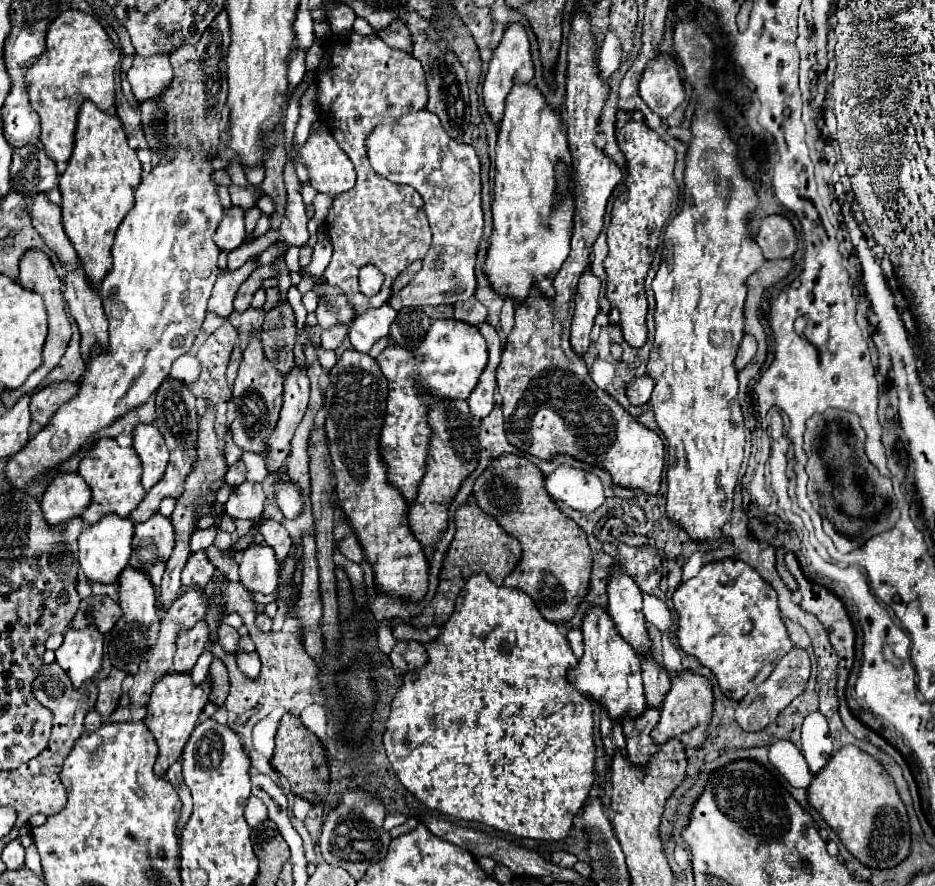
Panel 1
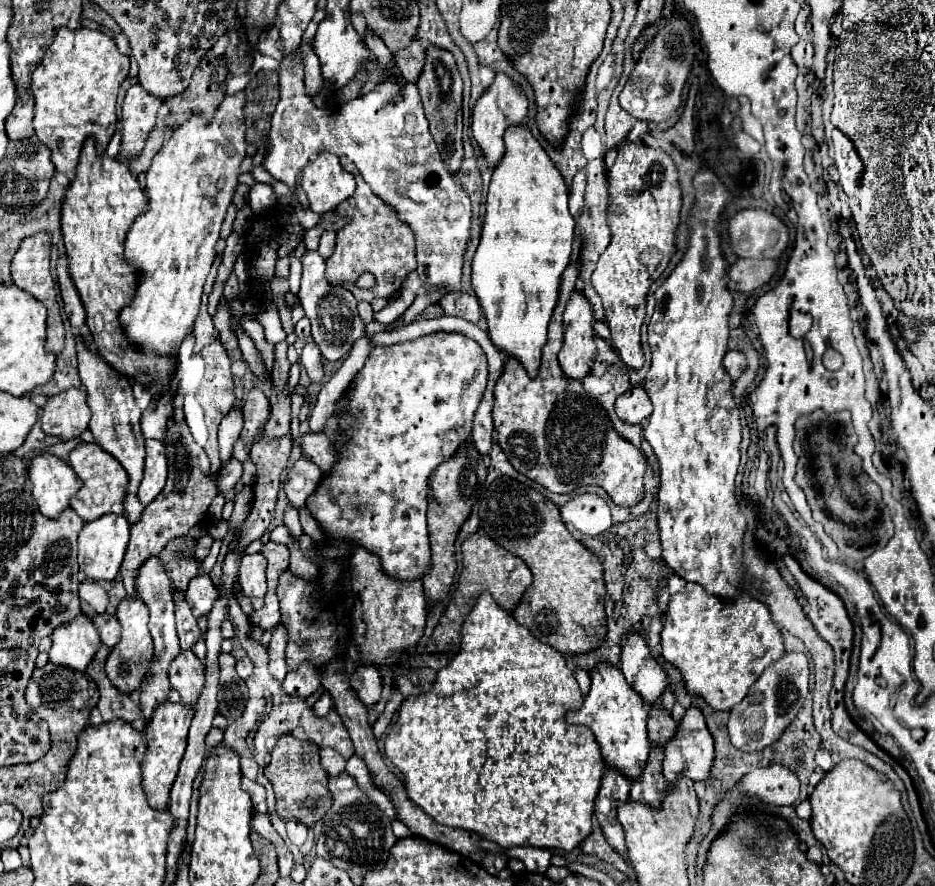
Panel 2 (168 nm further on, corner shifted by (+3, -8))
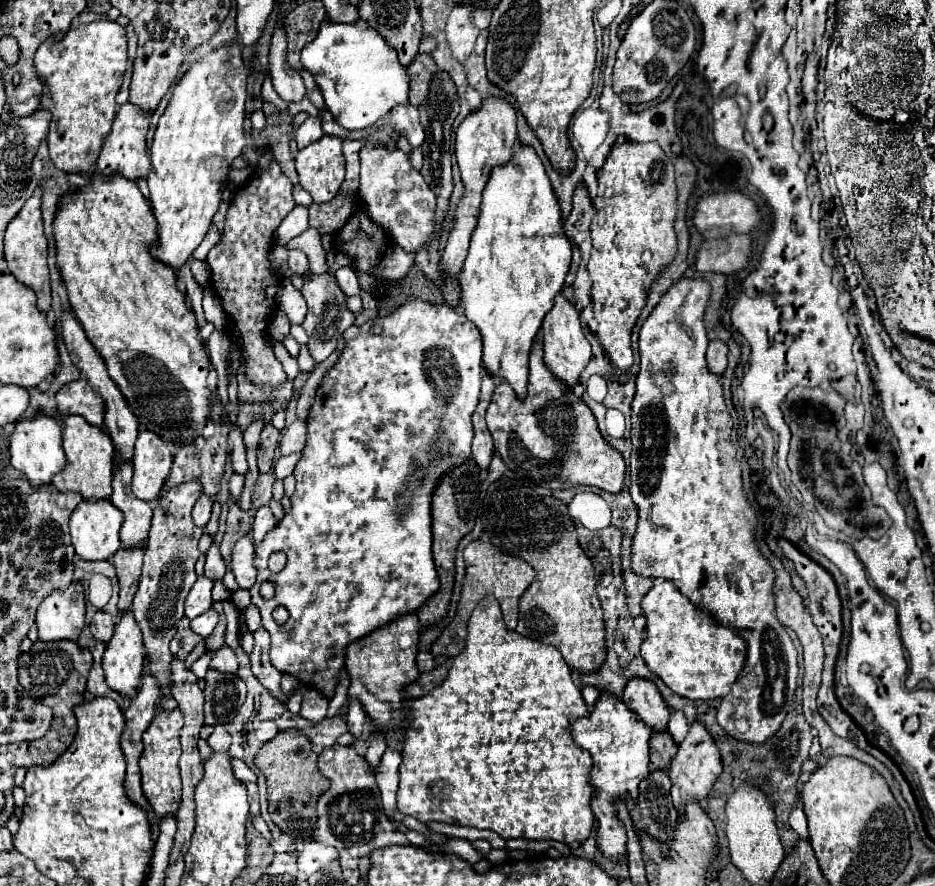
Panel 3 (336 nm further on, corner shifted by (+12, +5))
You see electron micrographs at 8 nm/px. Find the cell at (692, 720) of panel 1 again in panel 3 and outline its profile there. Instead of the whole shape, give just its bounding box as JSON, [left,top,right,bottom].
[666,721,722,813]

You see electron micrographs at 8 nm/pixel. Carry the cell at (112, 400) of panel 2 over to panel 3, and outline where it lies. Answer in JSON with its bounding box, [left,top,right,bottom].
[110,461,152,549]

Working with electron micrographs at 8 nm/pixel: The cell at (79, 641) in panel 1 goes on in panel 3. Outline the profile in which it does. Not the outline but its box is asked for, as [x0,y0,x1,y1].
[36,583,84,641]

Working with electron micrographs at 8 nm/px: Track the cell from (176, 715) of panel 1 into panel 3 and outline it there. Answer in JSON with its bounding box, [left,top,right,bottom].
[140,709,182,817]

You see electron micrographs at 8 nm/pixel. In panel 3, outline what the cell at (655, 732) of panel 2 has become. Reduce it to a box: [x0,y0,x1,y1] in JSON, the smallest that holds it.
[650,731,676,771]

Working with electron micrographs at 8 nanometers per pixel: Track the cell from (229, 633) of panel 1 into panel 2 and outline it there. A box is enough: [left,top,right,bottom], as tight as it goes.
[217,654,249,722]

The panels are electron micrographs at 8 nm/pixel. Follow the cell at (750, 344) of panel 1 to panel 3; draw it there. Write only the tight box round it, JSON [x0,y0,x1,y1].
[706,341,728,373]

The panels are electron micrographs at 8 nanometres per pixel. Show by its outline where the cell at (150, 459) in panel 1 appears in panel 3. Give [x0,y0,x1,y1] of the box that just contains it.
[132,431,172,501]

